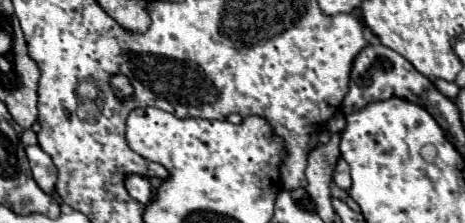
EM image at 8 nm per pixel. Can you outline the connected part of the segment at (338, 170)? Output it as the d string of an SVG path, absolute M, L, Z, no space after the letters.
M339 157L337 159L337 167L335 167L335 171L333 171L333 181L337 183L337 187L341 187L341 189L349 189L349 185L351 185L351 177L349 177L349 165L343 161L343 157Z

